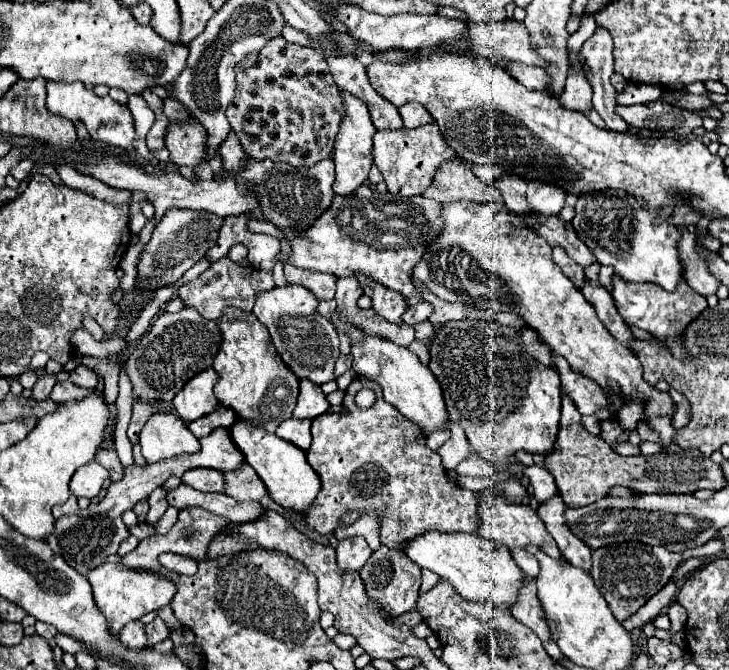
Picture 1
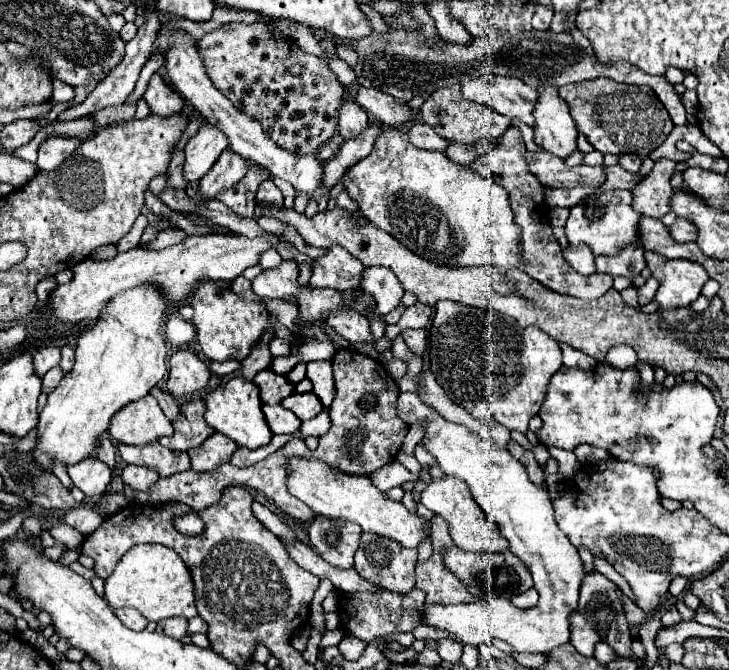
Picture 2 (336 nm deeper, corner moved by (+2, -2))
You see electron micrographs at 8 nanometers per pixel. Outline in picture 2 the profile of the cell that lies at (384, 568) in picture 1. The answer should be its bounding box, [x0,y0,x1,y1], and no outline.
[354,533,418,593]

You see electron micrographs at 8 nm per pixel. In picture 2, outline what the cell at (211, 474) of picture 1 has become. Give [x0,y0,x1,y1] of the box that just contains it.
[118,443,190,477]

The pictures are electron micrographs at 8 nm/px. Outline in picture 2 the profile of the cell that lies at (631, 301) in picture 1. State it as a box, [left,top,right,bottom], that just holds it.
[646,251,710,309]

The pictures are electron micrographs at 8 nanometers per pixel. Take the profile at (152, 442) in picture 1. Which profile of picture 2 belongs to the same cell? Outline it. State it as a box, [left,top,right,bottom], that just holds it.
[110,395,172,445]

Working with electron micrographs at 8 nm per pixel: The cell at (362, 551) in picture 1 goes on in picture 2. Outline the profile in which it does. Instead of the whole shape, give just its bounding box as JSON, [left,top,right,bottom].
[310,515,362,569]

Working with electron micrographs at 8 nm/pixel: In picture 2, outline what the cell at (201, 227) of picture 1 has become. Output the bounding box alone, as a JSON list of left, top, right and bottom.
[200,149,248,199]

